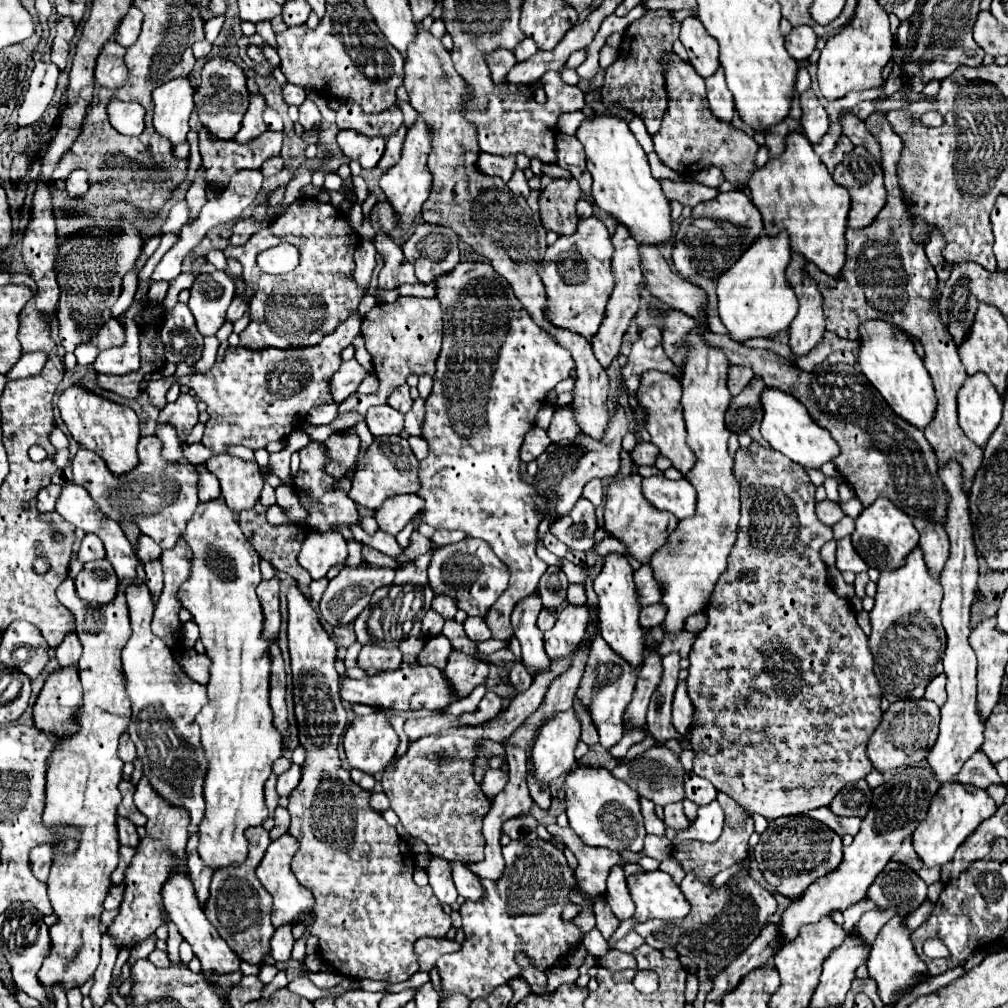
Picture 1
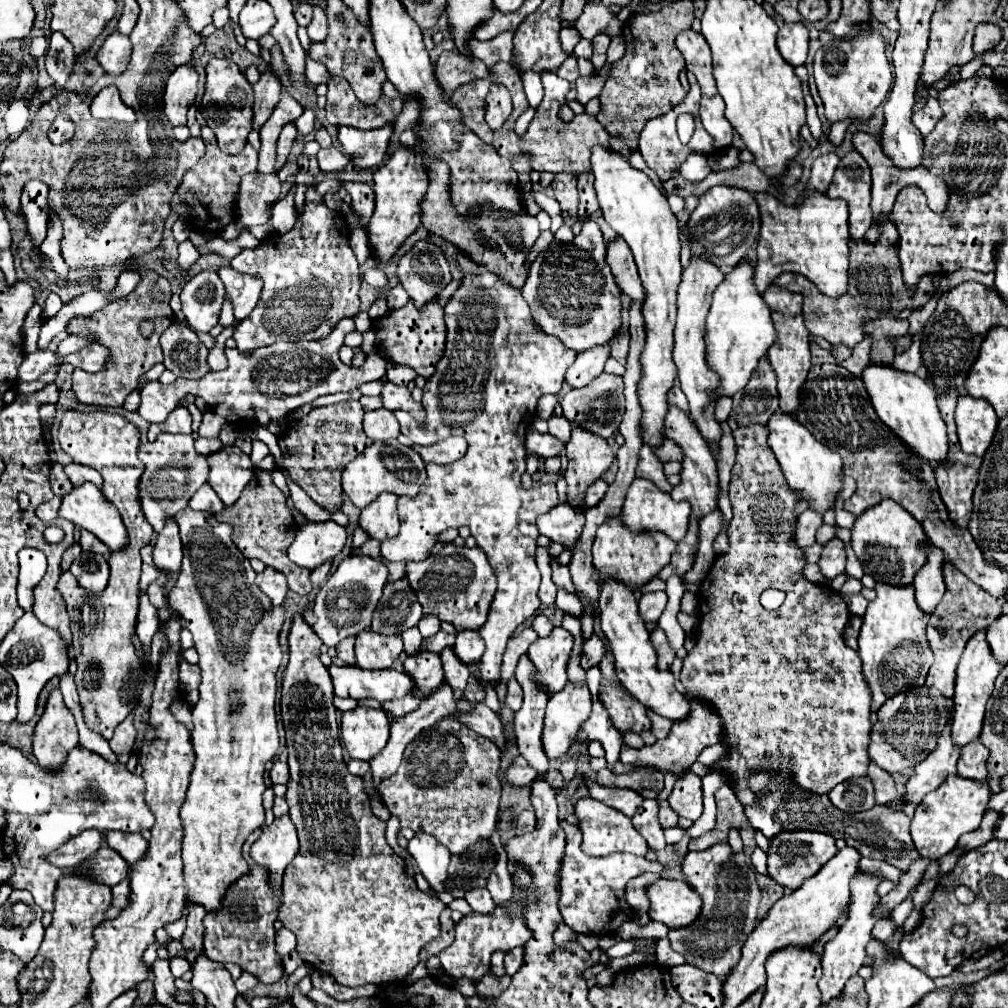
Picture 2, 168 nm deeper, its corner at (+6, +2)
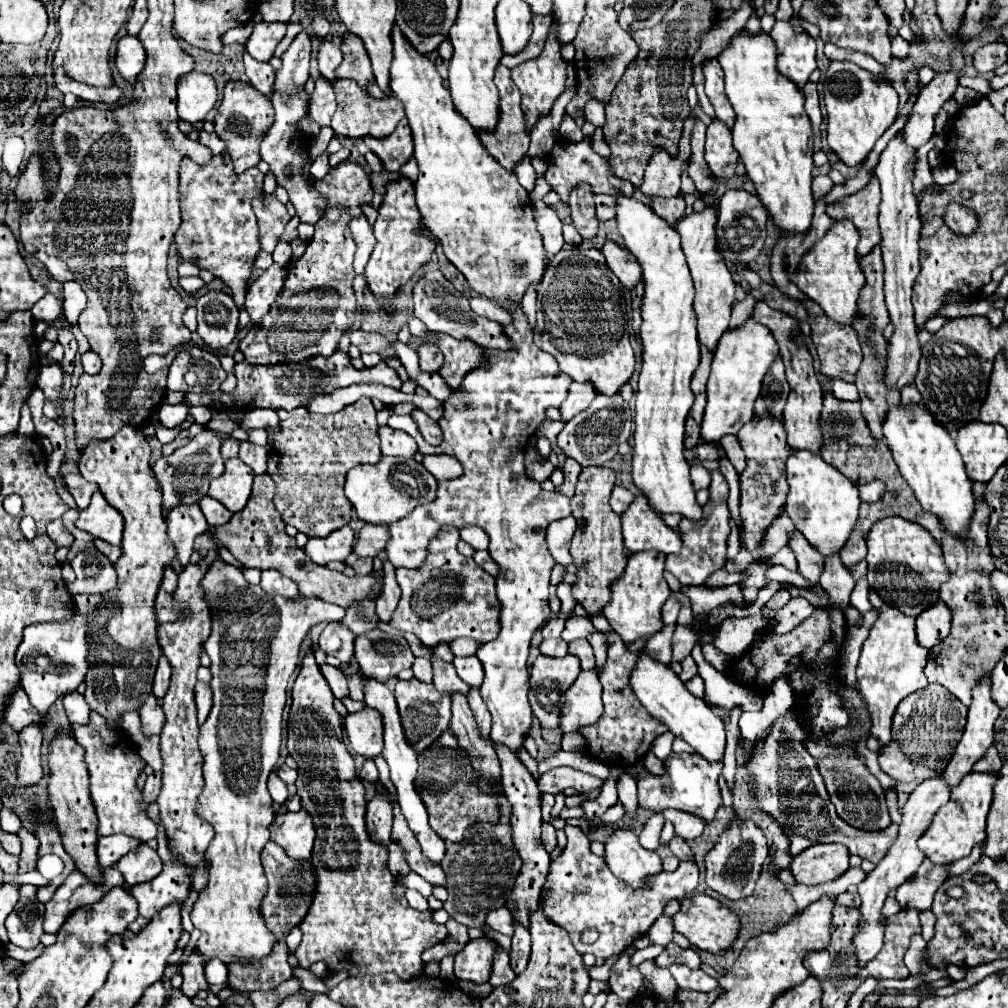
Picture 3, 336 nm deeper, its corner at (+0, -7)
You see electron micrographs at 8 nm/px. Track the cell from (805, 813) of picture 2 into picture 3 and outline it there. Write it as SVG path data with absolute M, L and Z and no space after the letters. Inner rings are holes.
M793 707L789 709L789 713L779 717L755 745L753 759L749 761L749 767L745 767L751 779L751 799L765 815L781 825L783 833L789 839L791 855L797 855L815 843L843 843L847 845L851 855L859 855L861 859L869 859L877 865L879 859L885 857L885 851L889 851L891 841L897 839L899 825L891 823L887 829L881 831L861 831L849 827L849 823L845 823L835 813L817 763L805 751L803 743L805 727L801 723L799 711Z

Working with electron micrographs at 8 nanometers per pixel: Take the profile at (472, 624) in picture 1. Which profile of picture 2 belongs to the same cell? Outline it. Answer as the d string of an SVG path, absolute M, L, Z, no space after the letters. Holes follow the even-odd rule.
M463 630L463 632L457 632L457 642L453 650L455 650L455 656L469 666L473 662L479 662L479 658L483 656L483 640L475 630Z

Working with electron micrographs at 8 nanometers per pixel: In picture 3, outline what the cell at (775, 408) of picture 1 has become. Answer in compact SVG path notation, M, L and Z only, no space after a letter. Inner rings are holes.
M811 451L789 453L787 483L789 495L785 511L795 523L797 531L801 531L805 539L815 545L823 555L837 553L845 545L857 523L857 511L861 505L857 487L831 463L825 463L819 455L813 455Z

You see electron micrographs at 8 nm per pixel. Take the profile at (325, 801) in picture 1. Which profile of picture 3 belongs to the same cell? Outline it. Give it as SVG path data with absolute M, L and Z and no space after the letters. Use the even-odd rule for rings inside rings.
M307 651L303 657L301 671L293 685L293 703L289 711L289 741L287 749L291 757L297 761L299 777L295 781L297 795L301 797L301 807L311 815L315 827L315 845L311 853L311 865L317 879L315 895L311 907L301 921L299 929L303 939L295 951L299 967L309 969L313 963L323 961L331 973L347 971L353 975L381 975L395 973L399 979L413 979L423 973L425 963L421 961L421 953L427 947L433 947L441 939L447 937L447 927L433 921L433 909L415 911L407 905L407 899L395 899L397 879L387 869L387 847L369 839L365 827L365 787L359 777L355 777L353 757L349 755L343 743L343 717L333 707L333 693L321 675L319 665L315 663L313 651Z

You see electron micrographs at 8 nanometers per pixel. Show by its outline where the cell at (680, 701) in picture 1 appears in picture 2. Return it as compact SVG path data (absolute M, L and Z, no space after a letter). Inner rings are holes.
M691 700L691 722L675 722L667 738L657 740L653 745L645 745L641 749L634 749L623 744L621 762L629 766L655 768L661 772L683 776L685 772L689 772L691 764L697 762L697 756L703 752L703 748L713 746L721 740L721 734L723 734L723 722L721 722L721 716L715 712L715 708L709 702Z

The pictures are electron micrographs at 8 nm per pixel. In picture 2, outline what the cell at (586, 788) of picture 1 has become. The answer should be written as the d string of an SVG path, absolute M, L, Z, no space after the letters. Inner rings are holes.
M581 798L575 808L575 816L579 818L579 828L583 832L583 852L591 856L609 856L613 852L629 852L635 856L645 856L649 846L645 838L633 828L631 818L621 814L615 808L605 806L593 798Z

